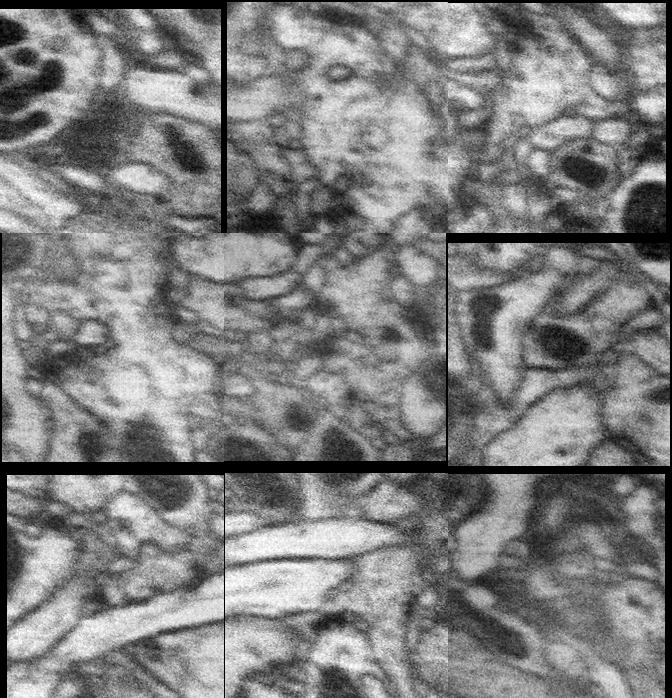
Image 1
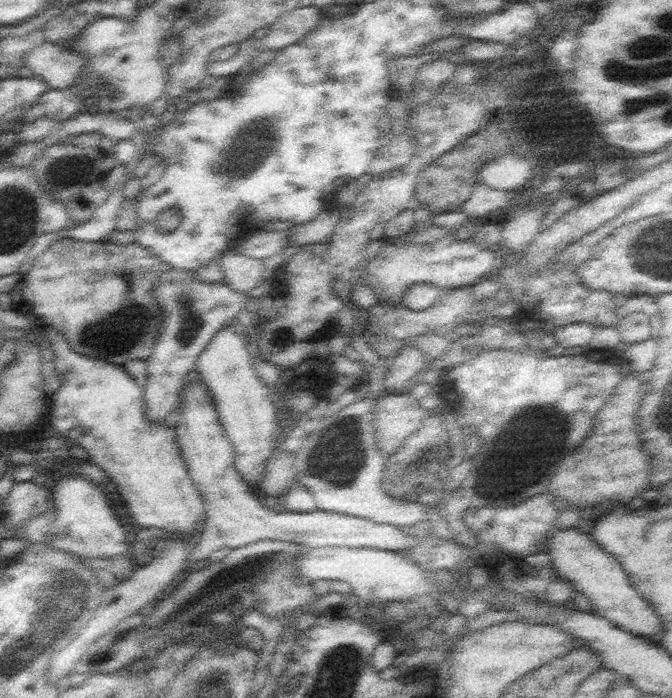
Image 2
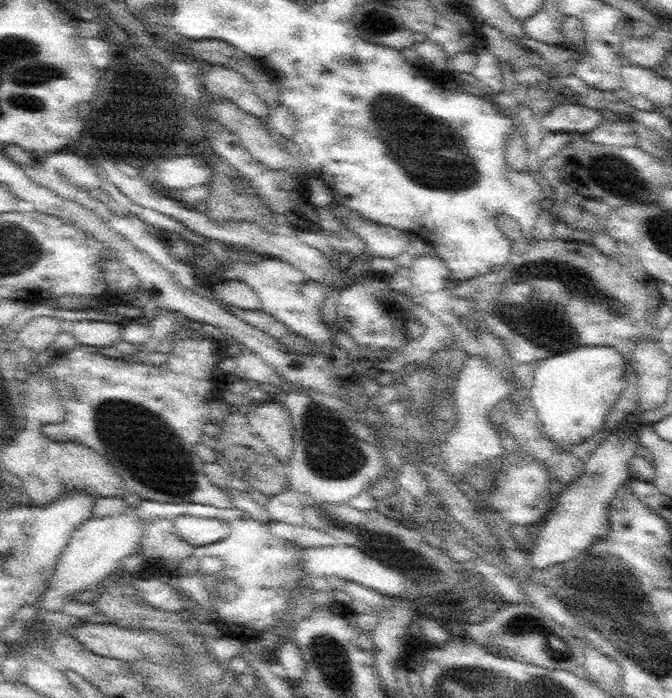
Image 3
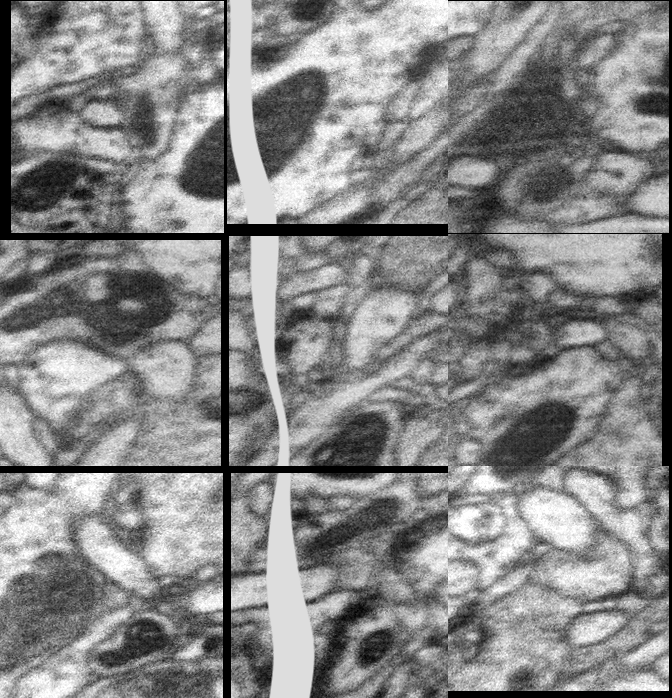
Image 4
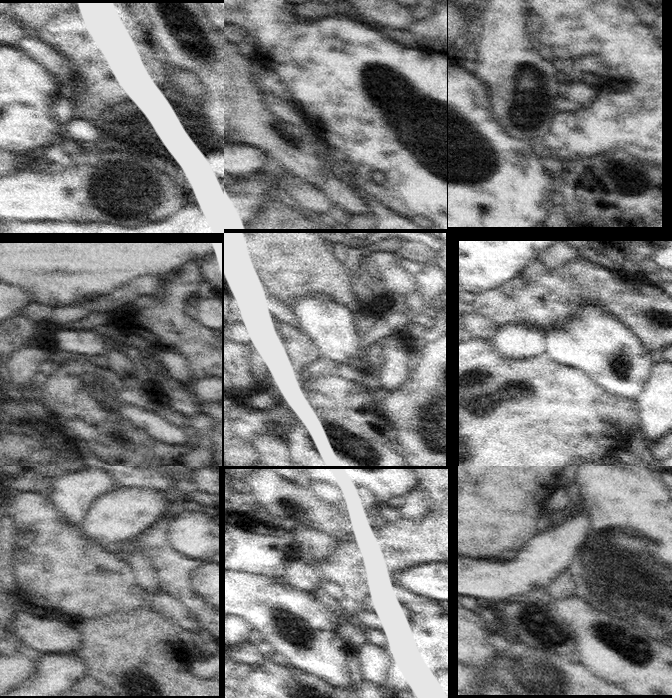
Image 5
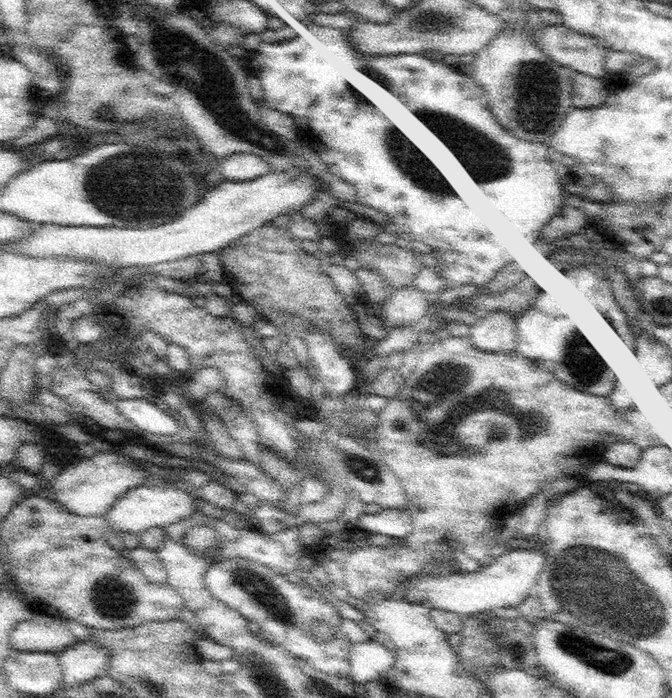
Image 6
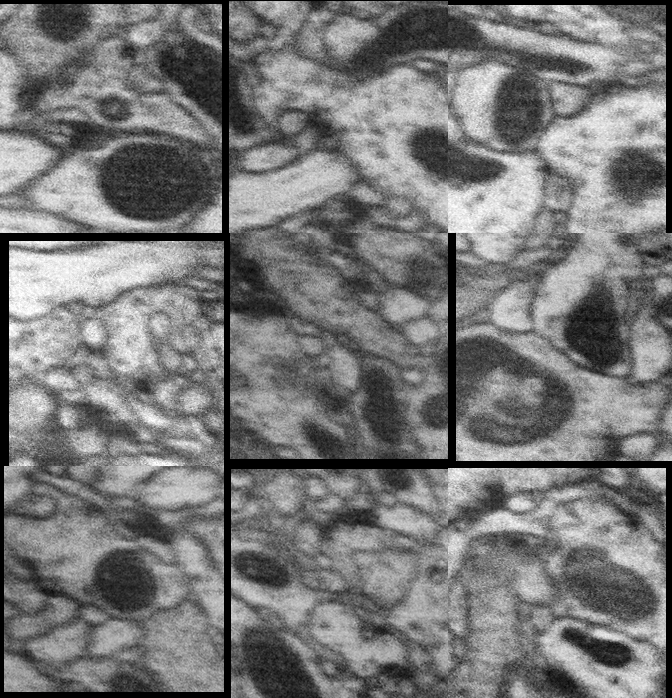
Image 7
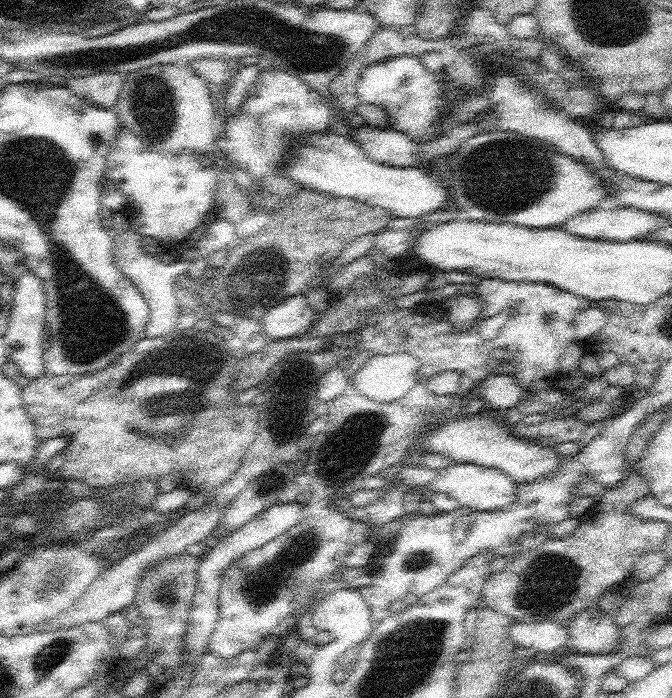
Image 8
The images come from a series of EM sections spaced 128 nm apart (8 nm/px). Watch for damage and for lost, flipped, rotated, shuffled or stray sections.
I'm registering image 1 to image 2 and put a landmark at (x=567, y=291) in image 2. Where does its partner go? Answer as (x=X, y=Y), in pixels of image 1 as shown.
(x=106, y=288)

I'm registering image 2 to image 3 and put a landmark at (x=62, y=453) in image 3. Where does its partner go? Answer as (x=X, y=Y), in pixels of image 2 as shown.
(x=609, y=453)

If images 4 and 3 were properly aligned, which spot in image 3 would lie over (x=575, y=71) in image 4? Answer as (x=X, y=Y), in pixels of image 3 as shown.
(x=100, y=71)

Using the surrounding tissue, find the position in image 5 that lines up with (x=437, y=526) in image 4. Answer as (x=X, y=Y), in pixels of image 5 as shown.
(x=251, y=527)

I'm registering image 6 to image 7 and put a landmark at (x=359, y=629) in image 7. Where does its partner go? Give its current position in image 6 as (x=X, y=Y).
(x=344, y=634)

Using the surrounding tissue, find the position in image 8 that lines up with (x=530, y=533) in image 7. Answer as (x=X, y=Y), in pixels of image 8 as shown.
(x=135, y=531)

